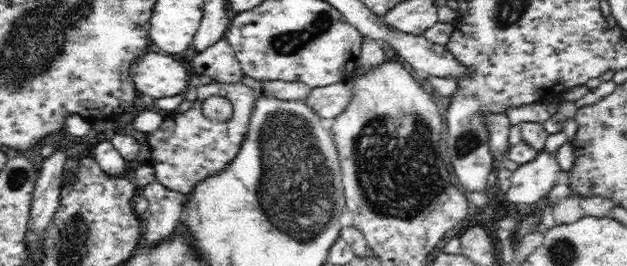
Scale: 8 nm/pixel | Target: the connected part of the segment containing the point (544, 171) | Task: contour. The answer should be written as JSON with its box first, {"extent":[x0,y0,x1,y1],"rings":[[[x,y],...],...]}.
{"extent":[505,151,562,207],"rings":[[[540,151],[534,160],[521,164],[513,172],[512,185],[505,194],[506,202],[512,207],[540,202],[547,197],[552,187],[558,185],[562,172],[554,153]]]}

